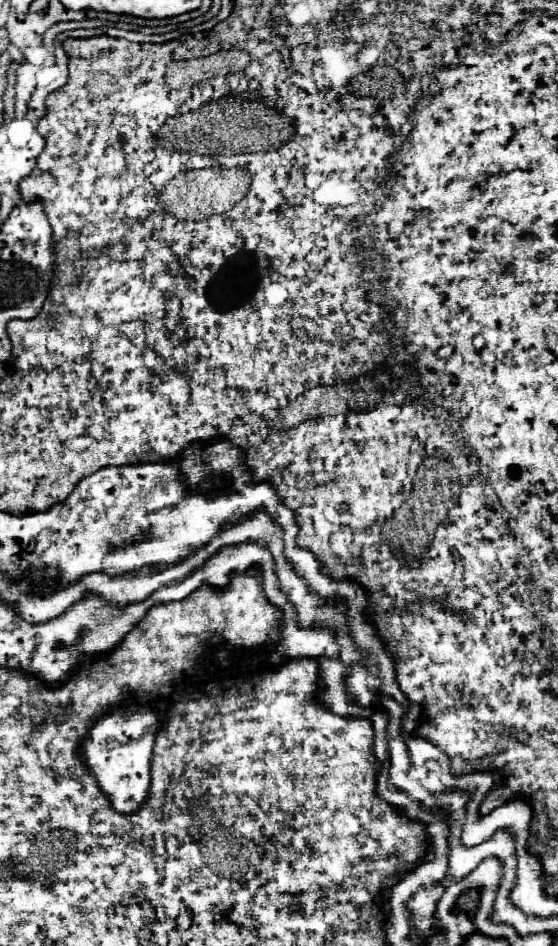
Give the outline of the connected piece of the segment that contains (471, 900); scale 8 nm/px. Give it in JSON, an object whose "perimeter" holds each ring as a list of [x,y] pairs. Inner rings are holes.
{"perimeter":[[[472,889],[472,891],[466,891],[464,895],[460,895],[454,903],[454,913],[468,913],[468,915],[476,915],[478,911],[478,905],[480,905],[480,895],[478,895],[478,889]]]}

